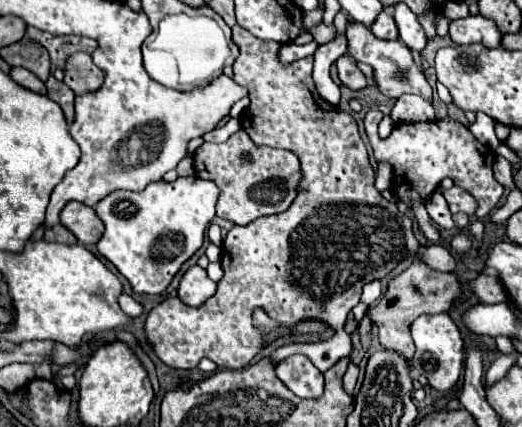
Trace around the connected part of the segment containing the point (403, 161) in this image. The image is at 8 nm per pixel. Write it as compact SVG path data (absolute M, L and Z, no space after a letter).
M370 110L364 118L366 134L374 148L376 160L386 160L394 168L394 190L402 202L410 204L410 200L426 200L444 178L452 178L456 186L470 192L476 198L476 212L474 216L482 220L488 216L496 204L500 202L504 188L496 182L492 164L494 164L494 150L486 144L480 144L474 134L462 126L458 120L446 116L434 122L414 122L414 124L396 124L392 134L382 140L378 136L378 124L382 120L382 112Z

